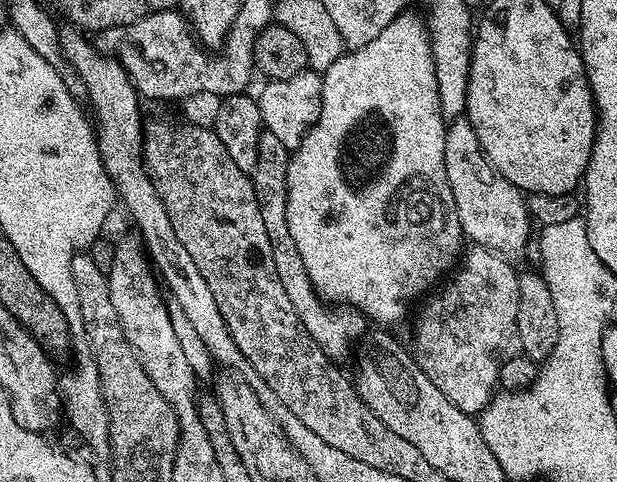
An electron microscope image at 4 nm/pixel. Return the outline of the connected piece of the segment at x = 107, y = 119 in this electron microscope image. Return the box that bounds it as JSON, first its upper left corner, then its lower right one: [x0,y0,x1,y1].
[61,30,245,365]

